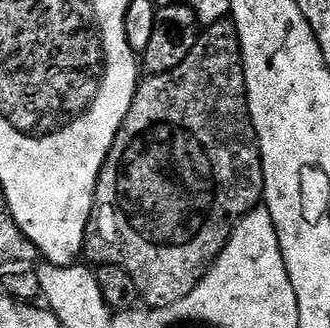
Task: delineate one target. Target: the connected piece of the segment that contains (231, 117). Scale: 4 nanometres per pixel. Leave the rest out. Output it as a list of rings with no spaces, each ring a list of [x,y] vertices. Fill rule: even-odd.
[[[231,20],[215,22],[207,27],[197,38],[194,48],[190,48],[190,56],[178,64],[178,68],[170,68],[170,72],[148,74],[136,87],[136,95],[130,104],[130,112],[126,112],[126,120],[122,120],[122,128],[110,148],[104,161],[102,172],[96,185],[96,203],[92,206],[92,219],[84,233],[83,257],[89,263],[96,262],[100,266],[123,266],[136,285],[136,293],[144,298],[149,307],[159,308],[178,304],[204,278],[204,273],[211,268],[213,262],[228,243],[232,229],[249,214],[255,206],[261,205],[264,196],[264,165],[260,159],[260,145],[256,143],[256,130],[252,127],[252,117],[248,111],[248,89],[244,79],[244,57],[240,51],[240,37],[236,24]]]

